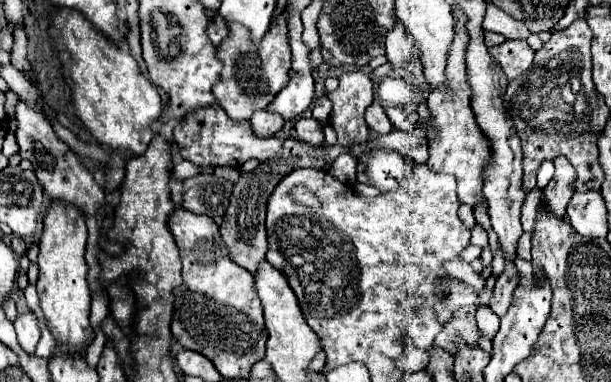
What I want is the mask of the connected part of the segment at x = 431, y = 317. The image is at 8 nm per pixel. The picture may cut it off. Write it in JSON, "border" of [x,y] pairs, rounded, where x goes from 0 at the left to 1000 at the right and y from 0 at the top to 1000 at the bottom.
{"border":[[[687,806],[674,822],[674,838],[668,848],[668,880],[674,885],[681,911],[700,916],[723,864],[723,848],[717,843],[717,827],[707,806]]]}

